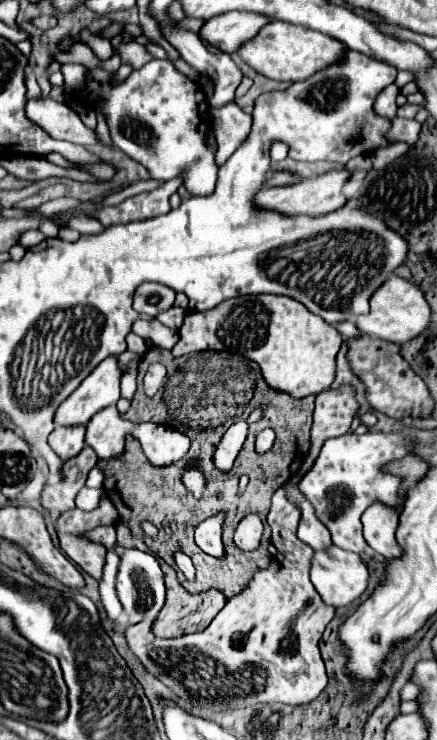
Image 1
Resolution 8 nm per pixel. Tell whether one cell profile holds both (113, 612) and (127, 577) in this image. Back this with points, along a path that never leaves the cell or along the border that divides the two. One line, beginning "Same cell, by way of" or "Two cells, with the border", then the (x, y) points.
Two cells, with the border (120, 551), (121, 561), (118, 569), (118, 574), (116, 577), (115, 588), (118, 599), (120, 600), (120, 603), (123, 607), (123, 617)

